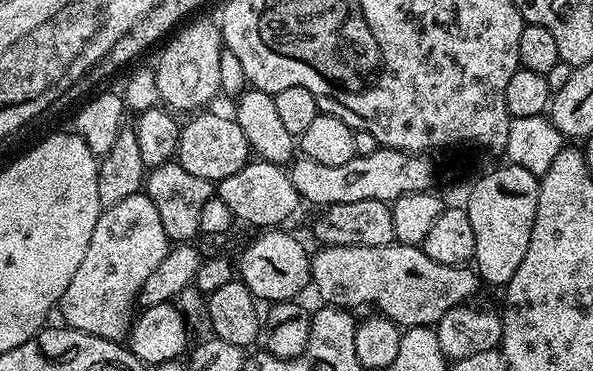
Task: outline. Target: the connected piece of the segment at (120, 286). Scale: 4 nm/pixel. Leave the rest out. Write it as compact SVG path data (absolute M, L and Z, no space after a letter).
M141 191L130 195L130 199L122 199L122 203L107 206L101 212L98 223L94 223L94 235L90 235L86 255L82 263L78 263L78 271L74 271L70 287L66 287L66 291L60 296L58 313L64 316L63 324L69 329L77 329L95 337L123 342L132 328L132 308L137 308L140 289L146 283L146 279L154 275L158 263L162 263L169 248L170 242L166 231L162 231L162 218L158 216L158 211L147 193Z

